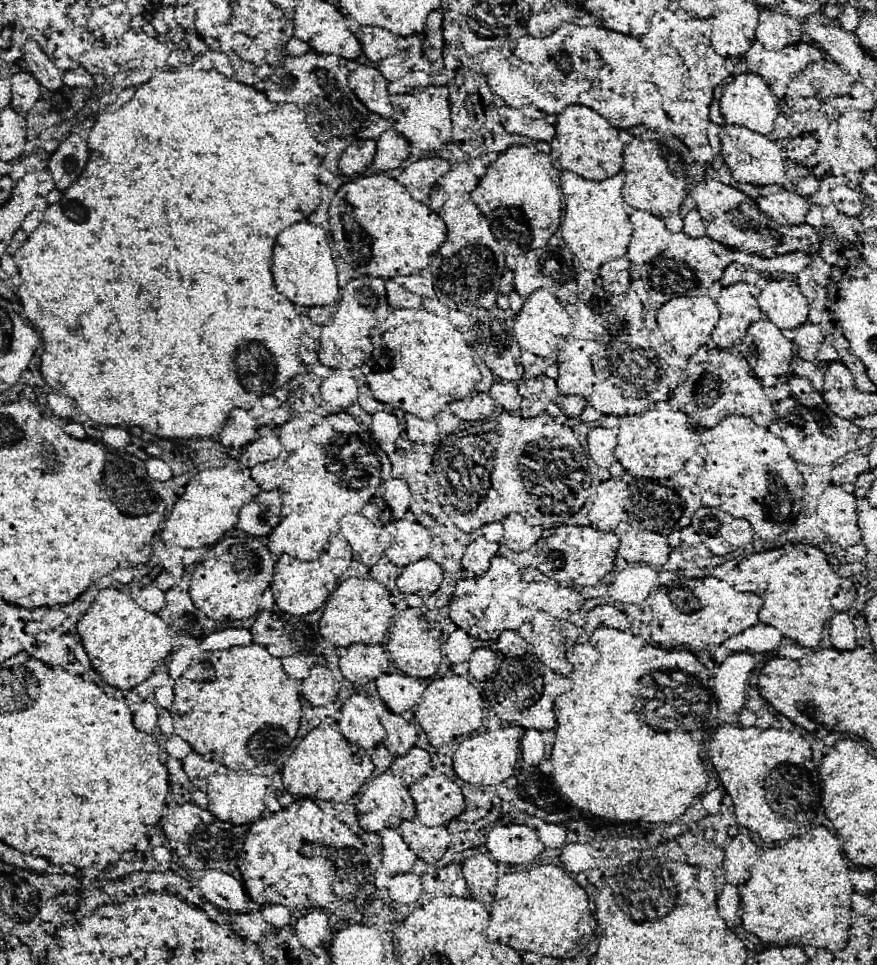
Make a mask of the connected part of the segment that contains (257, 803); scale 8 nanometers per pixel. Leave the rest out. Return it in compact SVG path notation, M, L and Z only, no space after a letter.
M216 772L208 780L208 810L224 820L232 820L234 824L246 825L258 820L268 810L264 800L262 776L254 772Z

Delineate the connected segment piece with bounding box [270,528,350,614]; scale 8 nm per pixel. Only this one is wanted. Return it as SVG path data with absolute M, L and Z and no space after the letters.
M340 528L336 532L336 536L332 538L330 546L326 548L326 552L312 560L300 560L292 554L282 554L278 558L276 572L274 572L274 578L270 584L270 592L272 592L272 598L278 604L278 608L288 614L306 614L306 612L318 610L328 600L328 596L336 588L340 576L344 574L346 558L350 558L350 544L342 540Z

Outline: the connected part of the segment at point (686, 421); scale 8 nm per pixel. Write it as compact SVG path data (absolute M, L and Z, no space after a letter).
M666 402L654 404L651 408L635 415L615 417L602 416L596 421L598 426L612 428L616 432L614 464L622 466L622 474L630 472L636 478L672 478L682 472L688 460L696 454L700 436L690 426L690 418L680 410L670 408Z

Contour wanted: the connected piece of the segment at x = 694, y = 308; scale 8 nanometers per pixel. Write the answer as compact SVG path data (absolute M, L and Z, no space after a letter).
M694 292L690 296L674 296L672 300L664 302L660 306L658 312L658 324L666 336L666 340L670 342L672 350L680 356L690 356L698 346L702 346L706 342L706 338L712 334L712 330L716 328L716 320L718 320L718 304L712 302L706 294L702 292Z

